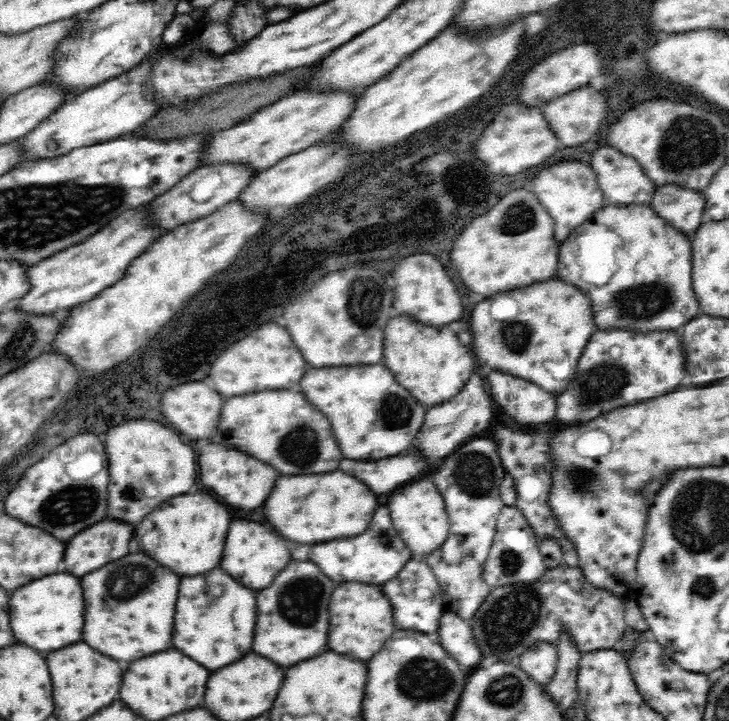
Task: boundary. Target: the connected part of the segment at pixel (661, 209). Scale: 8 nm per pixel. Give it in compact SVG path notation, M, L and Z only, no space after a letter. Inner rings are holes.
M681 183L658 186L649 202L658 215L691 236L704 220L706 203L702 191Z

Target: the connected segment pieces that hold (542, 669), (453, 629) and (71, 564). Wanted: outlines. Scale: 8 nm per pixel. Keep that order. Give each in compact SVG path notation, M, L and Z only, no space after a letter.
M538 640L520 653L516 661L536 682L547 685L554 676L557 660L556 645Z
M444 613L437 632L436 640L462 666L474 666L482 660L482 652L480 652L480 646L472 634L470 622L462 620L454 613Z
M106 520L106 522L98 522L86 530L82 530L80 534L76 534L68 546L66 546L66 570L74 570L74 574L88 574L92 570L98 570L100 566L118 560L122 556L133 551L134 540L136 540L136 530L134 526L126 524L123 520Z

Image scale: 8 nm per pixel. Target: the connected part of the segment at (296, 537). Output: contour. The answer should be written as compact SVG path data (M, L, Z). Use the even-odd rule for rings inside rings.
M336 470L328 474L280 478L278 486L274 486L270 498L266 500L264 514L268 524L284 538L302 544L316 544L328 542L330 538L350 538L362 534L370 526L376 508L378 498L366 484L346 472Z

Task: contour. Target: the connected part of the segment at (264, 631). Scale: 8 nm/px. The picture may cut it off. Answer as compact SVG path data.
M290 562L274 577L268 588L256 594L258 626L254 634L254 652L278 662L280 666L292 666L322 654L326 650L330 630L328 604L336 586L338 582L332 582L314 562Z

